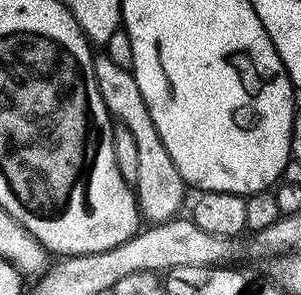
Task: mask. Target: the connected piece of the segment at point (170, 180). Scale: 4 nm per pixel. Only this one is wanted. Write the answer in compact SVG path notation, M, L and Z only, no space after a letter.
M100 54L93 59L94 78L98 82L98 94L102 94L102 102L108 107L108 114L113 121L126 130L134 137L134 143L138 150L138 178L134 181L134 191L136 194L136 207L140 209L140 215L149 225L165 223L173 219L179 213L179 208L184 204L184 191L186 185L182 174L178 174L178 166L174 166L174 158L166 154L166 146L162 146L162 138L158 138L158 130L154 126L154 118L150 118L150 110L146 110L146 98L142 98L142 90L138 90L136 75L127 68L118 66L112 62L108 55Z

